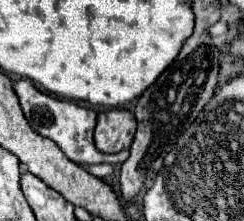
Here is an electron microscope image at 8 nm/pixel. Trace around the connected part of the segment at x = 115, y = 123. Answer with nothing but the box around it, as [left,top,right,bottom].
[95,110,137,152]

